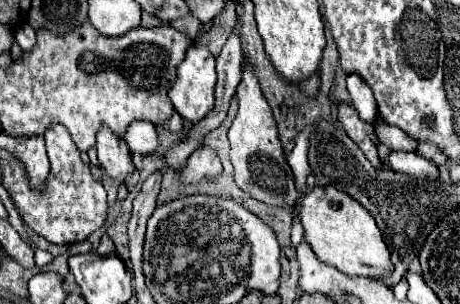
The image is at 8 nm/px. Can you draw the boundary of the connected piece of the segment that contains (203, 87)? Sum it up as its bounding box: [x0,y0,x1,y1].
[169,44,217,124]

